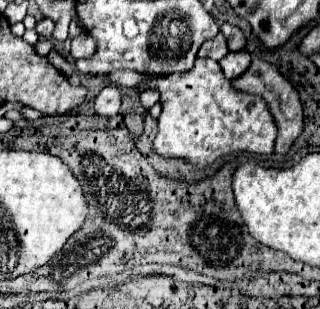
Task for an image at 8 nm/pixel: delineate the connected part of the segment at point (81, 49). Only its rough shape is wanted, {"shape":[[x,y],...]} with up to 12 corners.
{"shape":[[88,32],[72,40],[74,60],[90,58],[96,40]]}

